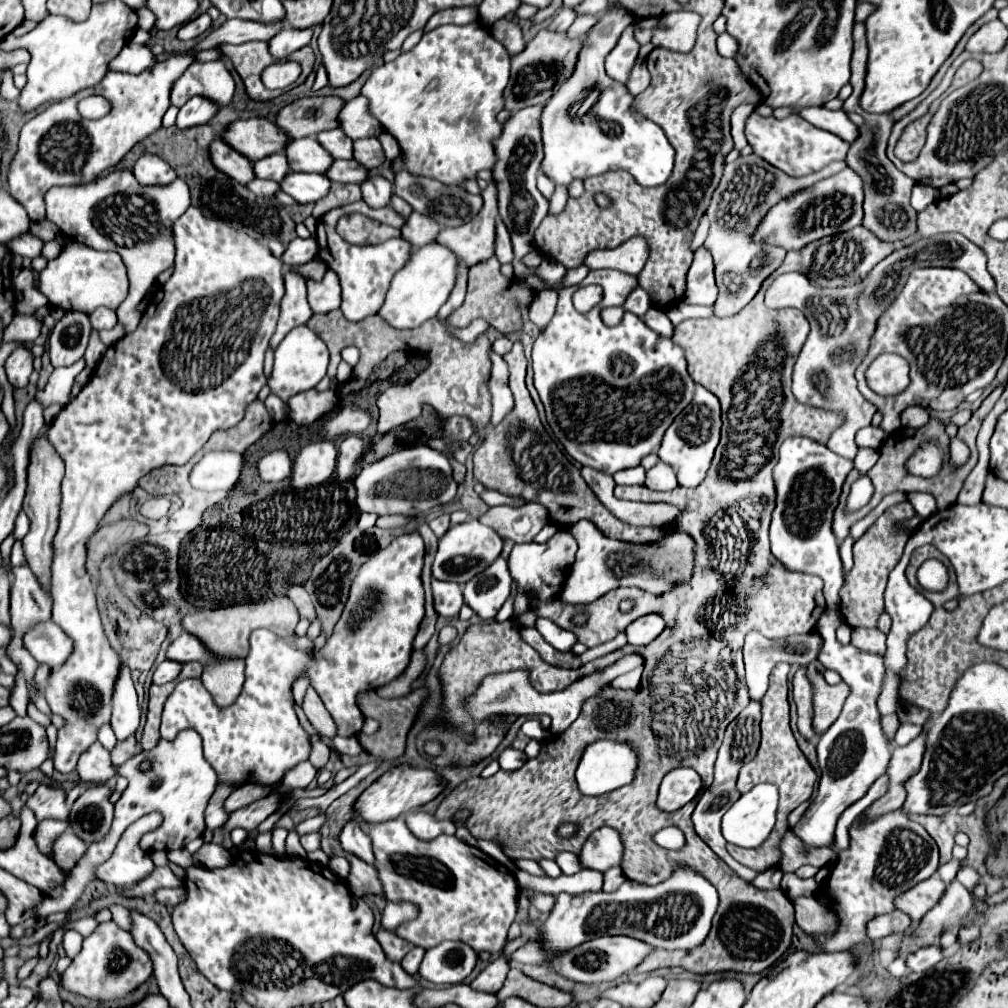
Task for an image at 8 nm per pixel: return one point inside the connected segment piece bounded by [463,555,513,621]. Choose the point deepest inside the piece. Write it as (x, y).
(487, 591)

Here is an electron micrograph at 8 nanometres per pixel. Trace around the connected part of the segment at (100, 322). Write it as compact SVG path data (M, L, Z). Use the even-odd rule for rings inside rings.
M97 307L97 309L89 315L89 319L91 319L93 329L97 329L97 331L101 331L101 329L113 329L113 327L117 325L117 315L115 315L115 311L109 309L109 307Z

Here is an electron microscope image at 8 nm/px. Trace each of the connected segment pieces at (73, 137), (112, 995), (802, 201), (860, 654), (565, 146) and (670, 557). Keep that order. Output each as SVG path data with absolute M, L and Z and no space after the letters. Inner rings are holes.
M227 19L221 27L205 35L191 51L173 55L157 63L153 71L143 71L141 75L109 71L109 75L105 75L105 79L97 87L83 89L69 99L51 103L45 111L29 119L21 129L19 151L9 169L11 197L17 199L27 209L31 221L43 221L45 219L43 195L49 187L79 185L93 181L99 173L115 167L125 157L125 153L131 151L133 145L139 143L145 135L151 135L153 131L157 131L157 127L161 127L161 117L171 105L169 101L171 87L185 73L185 69L197 61L195 53L217 47L221 43L239 45L245 41L267 41L281 29L283 27L261 27L261 23L249 23L243 19ZM87 95L105 97L111 105L111 111L101 119L93 121L81 119L81 115L77 113L77 103Z
M115 921L101 923L95 933L83 939L81 953L71 961L67 971L61 975L61 985L65 991L77 993L93 1001L121 999L145 983L153 973L151 957L145 949L137 947L131 933L125 933L115 925Z
M849 167L833 177L817 181L815 185L801 189L787 199L781 199L773 205L767 215L761 219L753 233L755 243L783 247L785 251L799 251L811 241L823 239L827 235L837 235L843 231L851 231L863 221L863 183L855 171Z
M825 611L817 623L817 631L825 637L825 645L817 657L817 661L825 669L835 669L845 683L851 685L851 695L837 717L837 721L819 737L817 743L817 761L821 767L819 791L817 797L811 801L807 811L803 813L801 821L795 825L793 833L801 837L805 847L819 849L831 847L835 841L835 827L841 813L861 799L871 783L885 775L885 767L891 755L891 743L885 739L881 731L881 717L877 709L877 695L881 691L883 681L883 657L865 653L853 645L841 645L835 639L835 627L843 621L837 611Z
M607 7L599 21L585 33L583 49L577 55L573 75L541 109L541 139L545 153L543 171L555 185L567 187L575 179L587 179L615 169L631 171L631 175L643 187L657 187L671 175L675 157L673 145L667 141L659 125L631 111L633 95L627 93L627 87L623 83L611 79L603 71L607 53L617 45L619 35L630 25L632 18L623 7ZM595 87L601 89L599 99L605 99L605 131L597 129L597 133L589 133L589 129L581 121L575 121L569 115L569 107L577 101L583 101L587 97L587 91Z
M579 521L573 527L573 537L579 543L577 559L569 571L569 579L561 591L561 601L571 605L589 605L597 597L609 593L617 587L641 587L653 593L663 593L671 589L675 583L683 583L693 573L693 539L673 531L673 539L663 539L655 545L633 545L621 543L617 539L607 539L597 531L597 527L589 521Z

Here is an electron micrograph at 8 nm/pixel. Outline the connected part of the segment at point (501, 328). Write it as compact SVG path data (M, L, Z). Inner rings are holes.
M497 257L479 263L477 267L469 269L469 285L467 285L467 297L463 301L463 305L459 309L455 309L449 317L447 317L447 325L455 327L455 329L463 329L467 327L471 321L475 319L487 319L501 335L509 335L509 333L517 333L521 329L521 315L519 315L519 307L529 307L533 301L533 291L523 289L517 281L513 279L505 279L499 271L499 261Z

